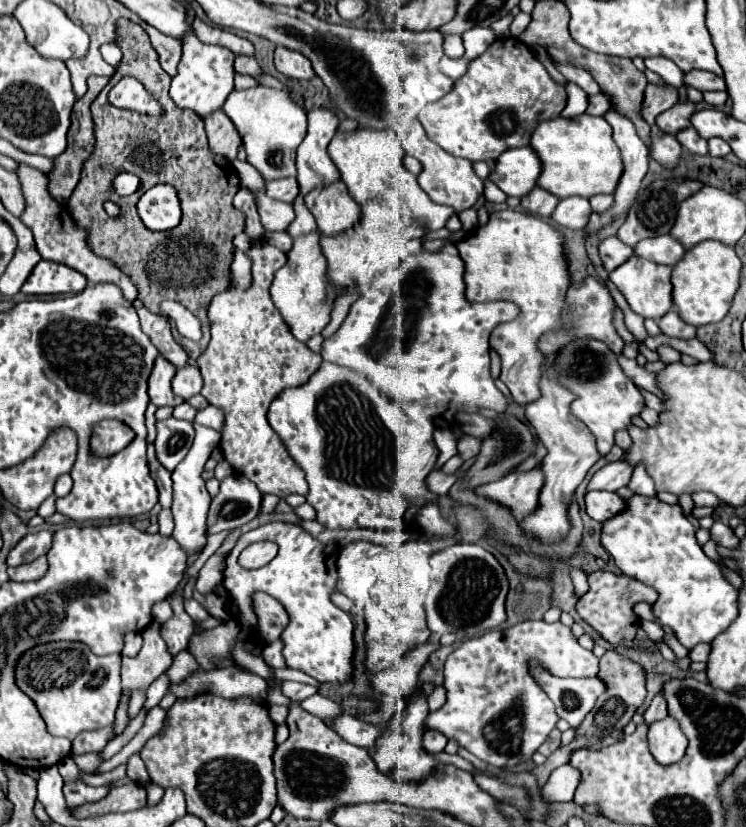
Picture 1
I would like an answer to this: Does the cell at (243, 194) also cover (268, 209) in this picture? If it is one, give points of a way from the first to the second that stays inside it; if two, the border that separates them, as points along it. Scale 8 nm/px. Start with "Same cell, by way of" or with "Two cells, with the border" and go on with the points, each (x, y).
Two cells, with the border (252, 190), (261, 223)

